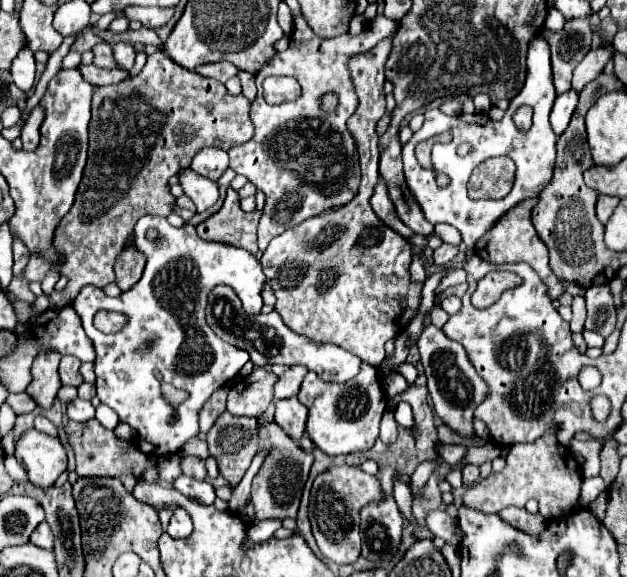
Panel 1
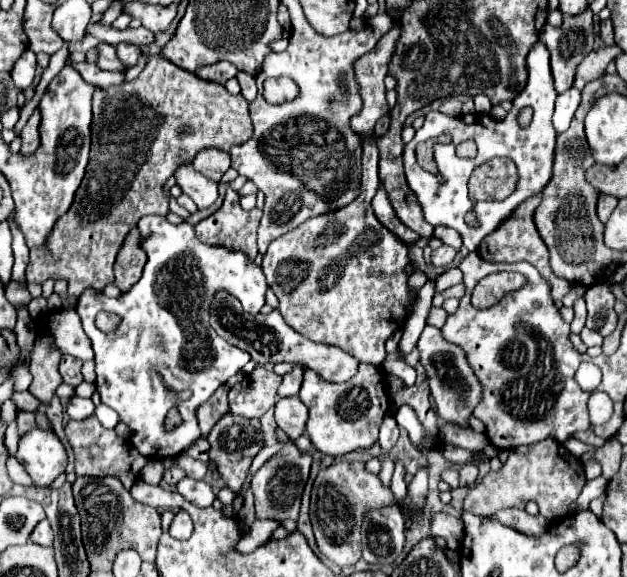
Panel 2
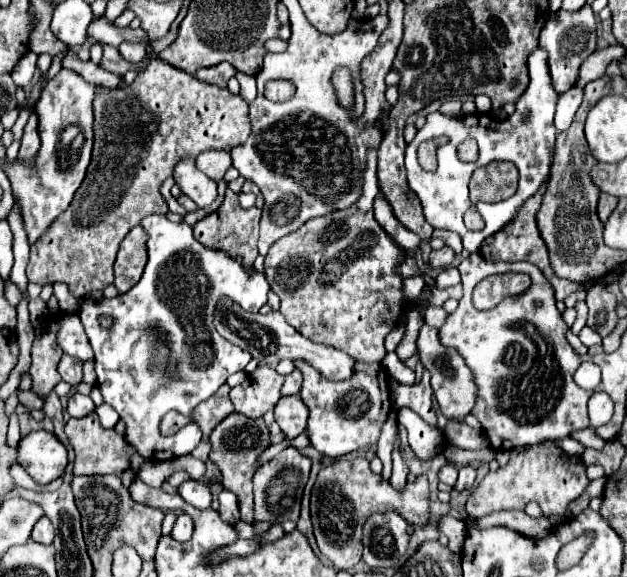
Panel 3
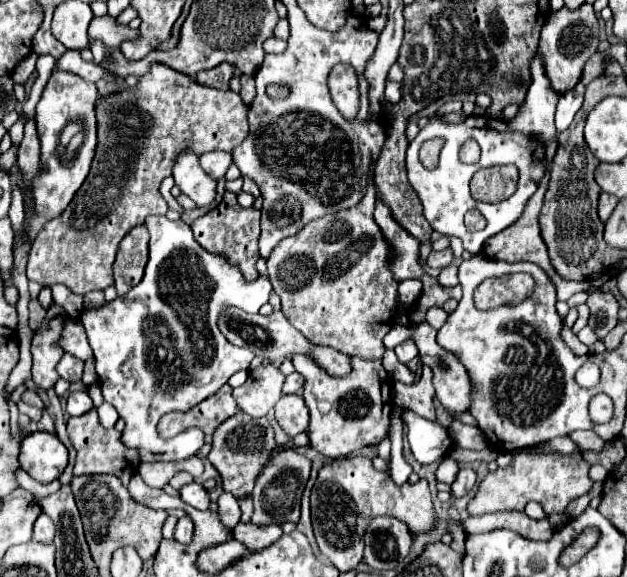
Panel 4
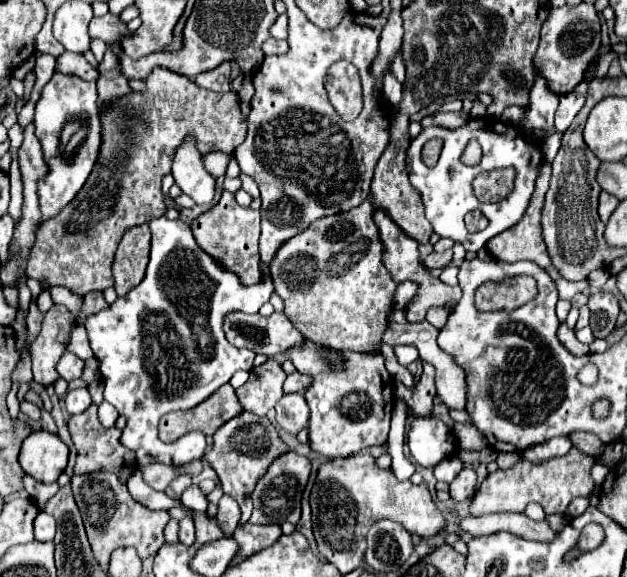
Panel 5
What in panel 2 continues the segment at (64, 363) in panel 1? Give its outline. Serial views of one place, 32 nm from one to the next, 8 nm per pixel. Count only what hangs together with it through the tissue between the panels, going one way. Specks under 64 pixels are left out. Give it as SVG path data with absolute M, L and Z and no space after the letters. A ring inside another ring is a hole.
M64 356L60 360L60 374L62 374L64 382L70 386L78 386L82 382L80 368L82 368L82 360L76 360L74 356Z

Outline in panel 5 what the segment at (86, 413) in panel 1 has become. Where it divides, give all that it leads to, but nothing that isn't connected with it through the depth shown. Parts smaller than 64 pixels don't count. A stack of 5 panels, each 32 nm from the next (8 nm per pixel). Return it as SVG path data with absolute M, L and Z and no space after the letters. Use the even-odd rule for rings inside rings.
M76 388L76 390L70 390L66 394L66 410L70 414L80 414L90 404L92 404L92 400L90 400L90 392L86 388Z

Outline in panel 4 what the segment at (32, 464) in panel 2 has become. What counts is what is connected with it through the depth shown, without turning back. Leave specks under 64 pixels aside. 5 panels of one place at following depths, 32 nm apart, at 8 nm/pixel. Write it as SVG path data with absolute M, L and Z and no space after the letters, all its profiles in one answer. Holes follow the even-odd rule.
M32 432L22 440L20 466L34 480L48 484L56 480L68 464L68 450L50 432Z

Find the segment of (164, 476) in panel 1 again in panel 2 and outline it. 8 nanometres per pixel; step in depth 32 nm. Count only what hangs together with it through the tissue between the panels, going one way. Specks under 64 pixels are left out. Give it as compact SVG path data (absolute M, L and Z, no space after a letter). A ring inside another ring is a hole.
M174 458L162 460L162 464L166 466L166 474L164 474L164 482L168 482L170 486L176 486L182 478L186 478L186 472L174 466Z

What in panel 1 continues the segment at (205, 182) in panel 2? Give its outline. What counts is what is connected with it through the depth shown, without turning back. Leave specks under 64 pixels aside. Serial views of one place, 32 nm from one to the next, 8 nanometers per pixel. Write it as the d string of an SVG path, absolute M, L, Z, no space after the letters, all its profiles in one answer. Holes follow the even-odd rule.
M192 168L180 170L178 178L180 178L180 186L182 186L184 194L188 194L192 198L198 212L204 212L218 200L218 184L196 174Z

